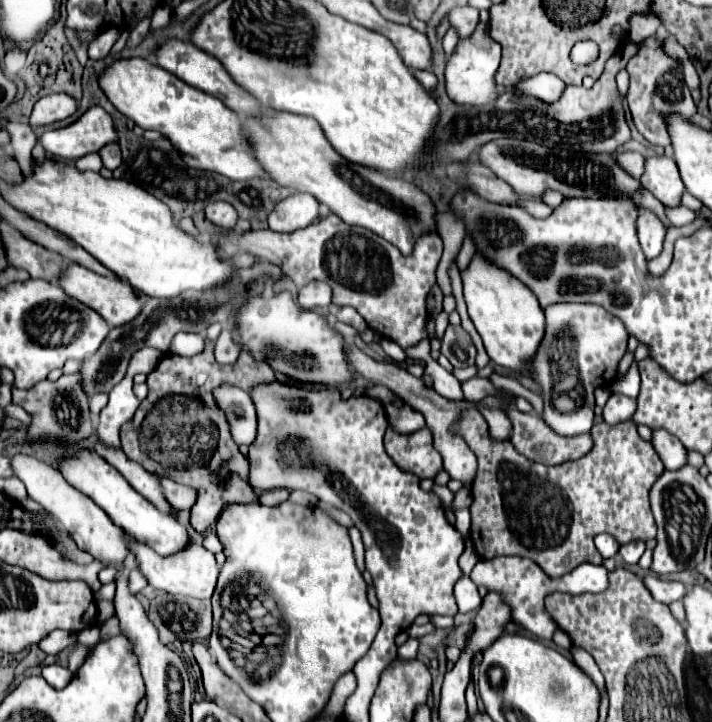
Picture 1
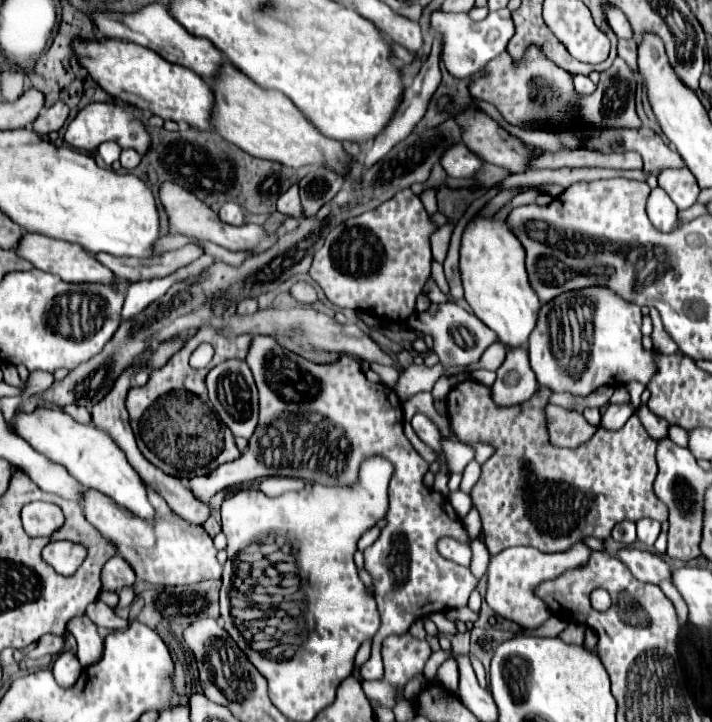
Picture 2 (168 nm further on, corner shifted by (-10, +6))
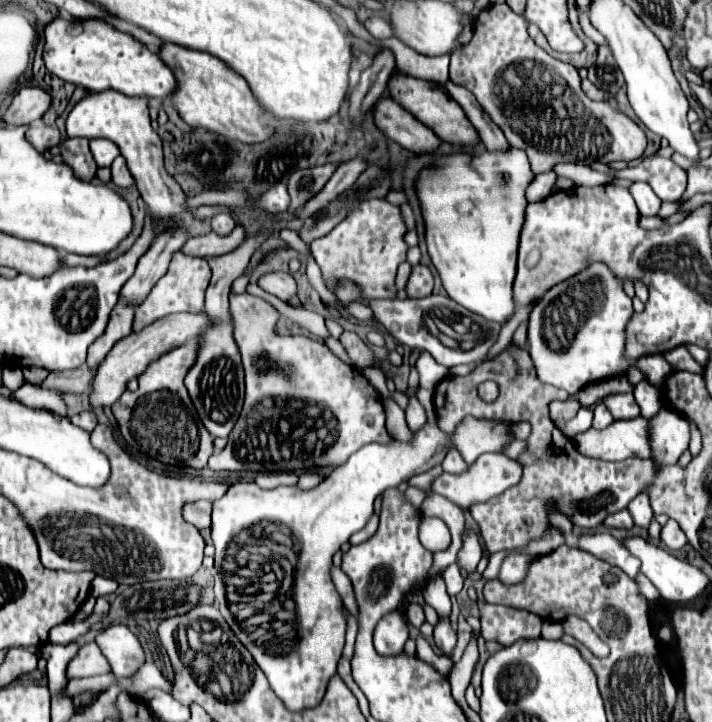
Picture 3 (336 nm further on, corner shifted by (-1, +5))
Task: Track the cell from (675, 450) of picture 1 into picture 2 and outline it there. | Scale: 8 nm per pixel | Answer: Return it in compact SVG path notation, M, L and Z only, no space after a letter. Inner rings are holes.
M646 405L640 407L640 411L636 411L636 415L640 417L642 425L646 427L646 431L650 433L650 437L654 437L656 441L668 437L668 429L670 429L670 423L658 415L654 415Z

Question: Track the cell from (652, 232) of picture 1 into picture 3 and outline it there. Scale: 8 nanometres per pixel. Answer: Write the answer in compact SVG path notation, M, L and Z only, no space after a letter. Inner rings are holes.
M633 182L633 184L629 186L629 192L631 192L631 196L635 198L641 216L657 216L659 206L661 206L661 200L657 200L657 194L649 188L649 184Z

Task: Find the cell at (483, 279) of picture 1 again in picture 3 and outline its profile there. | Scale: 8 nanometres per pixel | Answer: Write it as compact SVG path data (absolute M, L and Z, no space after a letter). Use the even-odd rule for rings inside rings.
M517 148L505 152L481 152L477 156L469 152L455 152L439 156L431 168L423 168L415 180L415 192L425 222L425 244L433 266L437 268L447 294L465 306L467 310L495 322L505 322L515 312L513 302L513 278L517 268L517 248L521 236L521 224L525 220L527 198L525 190L533 182L529 158Z

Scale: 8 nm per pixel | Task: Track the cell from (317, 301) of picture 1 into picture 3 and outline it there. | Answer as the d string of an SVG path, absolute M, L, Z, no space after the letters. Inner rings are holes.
M269 272L269 274L263 274L257 280L257 284L259 284L259 288L263 288L265 292L275 294L283 302L289 300L297 292L297 286L295 286L293 276L287 274L287 272Z

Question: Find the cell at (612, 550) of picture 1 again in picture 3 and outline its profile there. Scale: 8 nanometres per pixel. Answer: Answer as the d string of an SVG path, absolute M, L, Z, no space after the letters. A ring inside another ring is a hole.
M621 510L621 512L615 512L613 516L607 516L605 518L605 526L613 526L613 528L631 528L633 526L633 518L629 516L629 510Z

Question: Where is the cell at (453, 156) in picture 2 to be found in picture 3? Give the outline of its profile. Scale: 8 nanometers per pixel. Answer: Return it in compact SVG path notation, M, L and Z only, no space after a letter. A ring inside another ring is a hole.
M379 98L379 102L373 104L371 112L375 126L403 148L421 154L433 152L439 146L439 138L433 134L433 130L429 130L417 118L409 116L409 112L391 98Z

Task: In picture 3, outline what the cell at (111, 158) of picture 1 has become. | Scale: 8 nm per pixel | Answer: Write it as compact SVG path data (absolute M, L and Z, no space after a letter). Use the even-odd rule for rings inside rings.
M117 156L117 158L113 160L113 164L111 164L111 174L113 174L111 180L113 180L113 184L115 184L117 188L129 188L129 186L133 184L133 176L131 176L131 172L129 172L123 156Z

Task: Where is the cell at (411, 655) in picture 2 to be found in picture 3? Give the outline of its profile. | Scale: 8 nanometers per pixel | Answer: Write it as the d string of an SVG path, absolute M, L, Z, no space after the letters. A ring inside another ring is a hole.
M393 610L385 614L373 632L375 650L383 656L399 654L409 638L409 630L405 620L401 620L401 610Z

